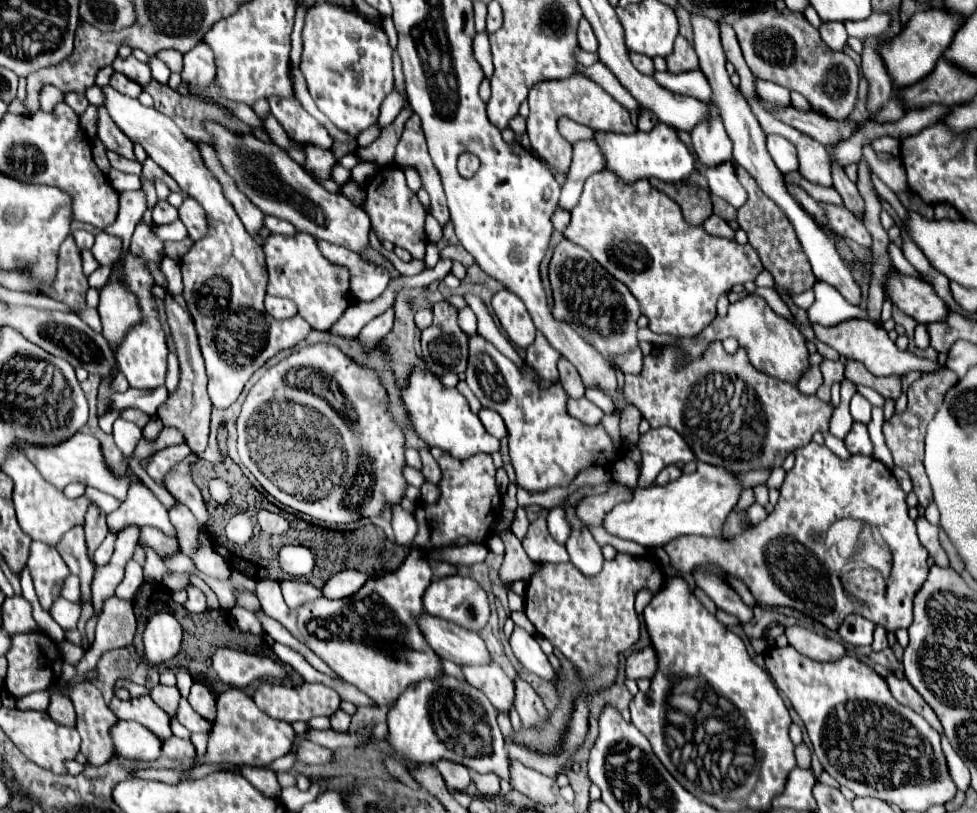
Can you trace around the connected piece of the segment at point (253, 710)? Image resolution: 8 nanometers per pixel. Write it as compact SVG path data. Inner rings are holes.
M229 688L217 696L217 718L213 720L207 754L197 764L233 764L233 766L267 766L269 762L291 752L295 732L291 724L263 714L251 696L239 688Z

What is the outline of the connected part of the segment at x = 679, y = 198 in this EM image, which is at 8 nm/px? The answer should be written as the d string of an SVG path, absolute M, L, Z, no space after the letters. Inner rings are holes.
M657 178L649 180L661 192L667 192L683 210L683 216L689 224L703 224L711 216L711 194L693 184L691 180L681 182L663 182Z

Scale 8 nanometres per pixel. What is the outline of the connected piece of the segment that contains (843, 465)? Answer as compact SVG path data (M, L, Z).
M815 442L799 448L795 452L795 466L787 472L785 482L781 486L779 502L775 504L773 512L759 522L757 526L749 528L743 536L737 536L735 540L719 540L719 538L703 538L703 536L679 536L663 546L663 550L669 554L673 568L665 570L667 580L675 576L675 570L691 572L699 566L719 566L725 572L737 574L751 594L755 596L759 606L789 606L797 612L803 612L811 616L813 620L821 622L829 630L837 630L845 616L857 610L855 602L843 592L839 574L827 566L827 551L825 548L825 536L829 526L837 520L852 518L860 522L863 530L868 531L870 526L877 526L881 536L885 538L893 564L889 578L877 578L875 582L875 602L869 604L869 608L863 606L861 614L867 616L871 622L883 626L889 632L895 632L899 628L909 628L913 622L913 596L919 592L923 582L927 580L927 550L919 544L915 522L907 514L905 504L905 492L899 488L895 476L875 458L871 456L849 456L847 460L841 460L835 456L827 446L817 446Z

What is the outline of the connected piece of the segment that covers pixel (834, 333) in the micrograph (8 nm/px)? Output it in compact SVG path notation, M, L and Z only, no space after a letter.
M845 320L837 326L829 326L829 328L823 328L823 326L813 326L815 330L815 336L829 344L831 348L835 348L841 356L845 358L855 358L855 356L847 356L847 354L859 354L859 362L865 364L865 368L875 374L875 376L891 376L891 374L897 374L897 376L905 376L909 372L921 372L921 374L933 374L945 366L941 366L939 362L931 362L927 358L919 358L911 352L903 352L895 346L895 342L887 336L887 332L879 326L875 326L873 322L867 322L867 320Z

